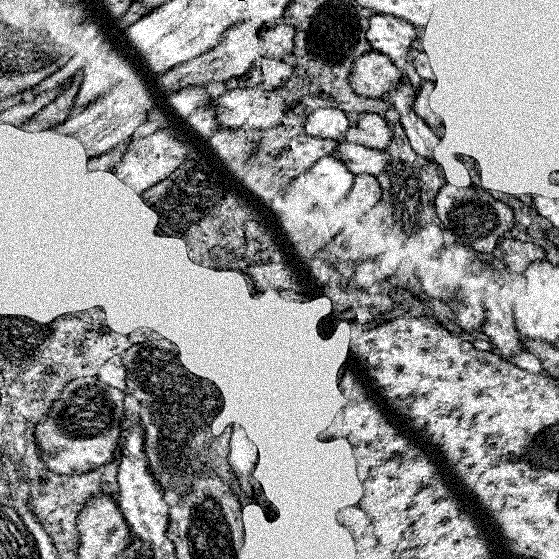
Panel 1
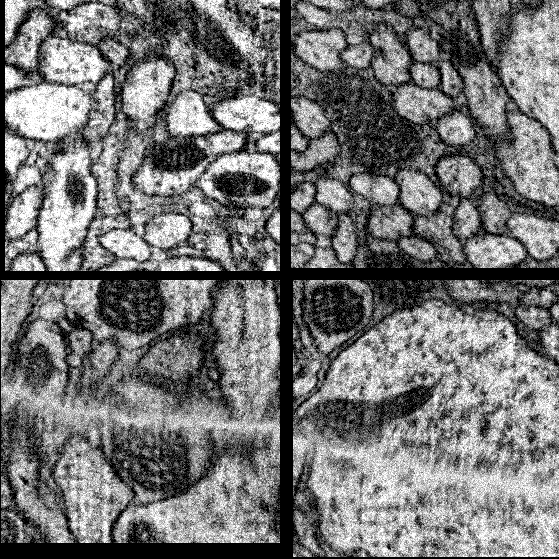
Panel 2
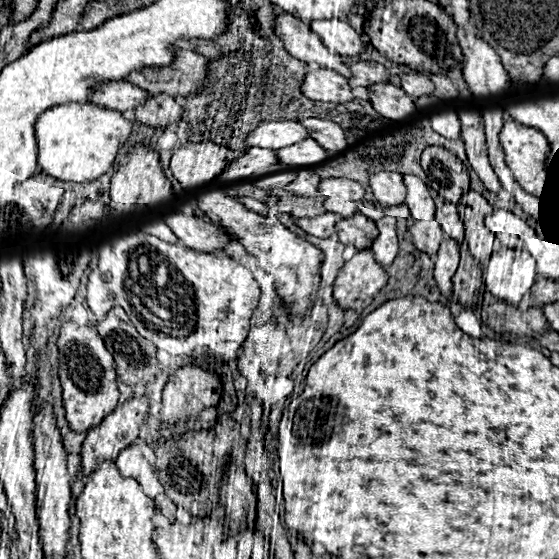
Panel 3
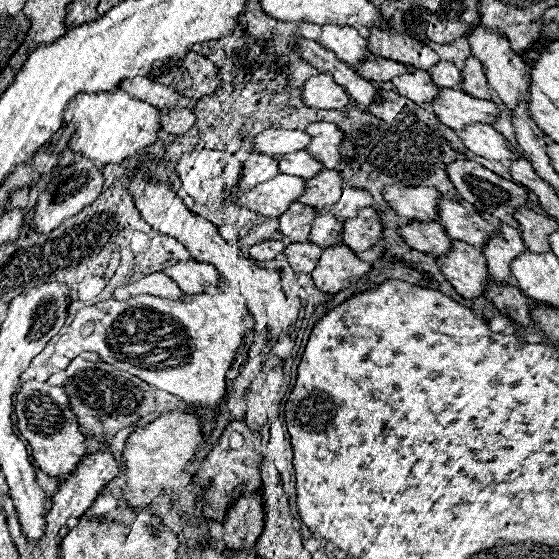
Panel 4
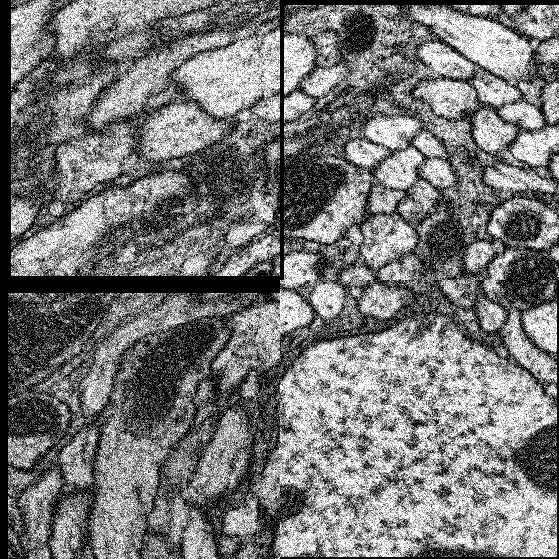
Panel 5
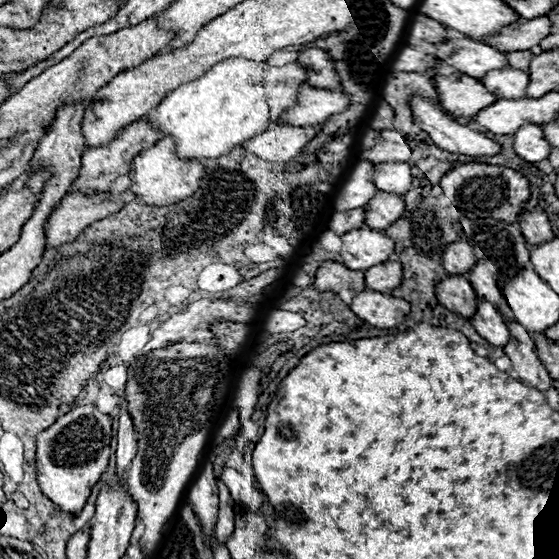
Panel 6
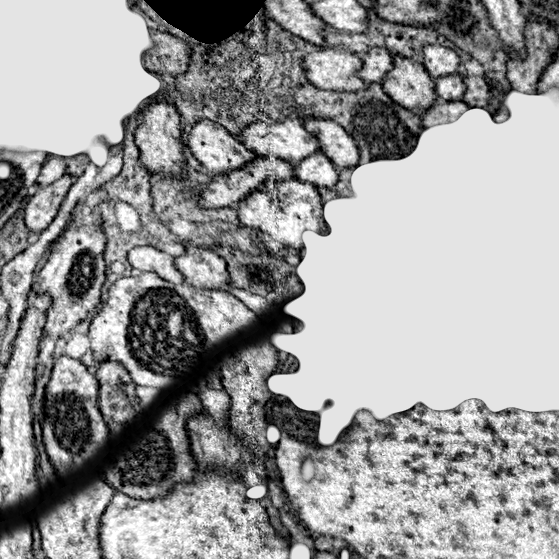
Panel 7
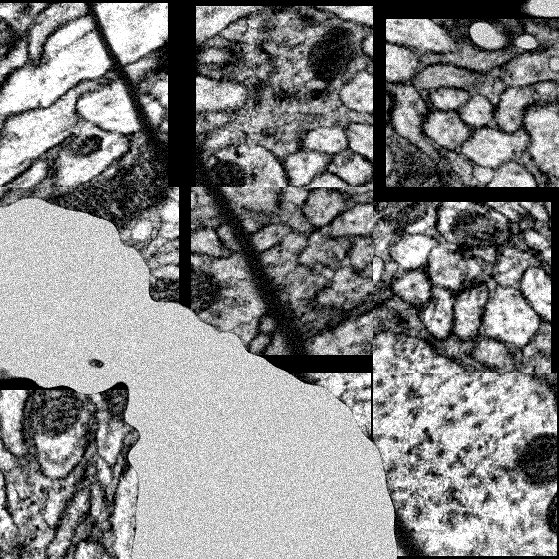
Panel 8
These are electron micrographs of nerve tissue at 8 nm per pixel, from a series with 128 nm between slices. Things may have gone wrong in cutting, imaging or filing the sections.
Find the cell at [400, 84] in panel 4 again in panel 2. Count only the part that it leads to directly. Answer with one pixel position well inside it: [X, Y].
[423, 49]

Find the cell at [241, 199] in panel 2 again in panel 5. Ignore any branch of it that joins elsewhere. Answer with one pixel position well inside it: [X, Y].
[399, 172]

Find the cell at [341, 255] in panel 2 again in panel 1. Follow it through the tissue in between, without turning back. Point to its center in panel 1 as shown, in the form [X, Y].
[372, 273]

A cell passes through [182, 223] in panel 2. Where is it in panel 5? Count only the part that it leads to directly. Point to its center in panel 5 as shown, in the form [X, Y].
[296, 273]

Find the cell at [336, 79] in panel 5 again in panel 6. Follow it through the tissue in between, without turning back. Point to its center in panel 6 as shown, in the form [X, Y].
[315, 106]

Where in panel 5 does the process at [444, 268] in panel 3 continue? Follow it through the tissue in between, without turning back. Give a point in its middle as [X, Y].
[492, 317]

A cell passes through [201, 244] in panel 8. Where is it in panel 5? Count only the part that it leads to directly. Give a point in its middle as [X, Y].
[180, 309]

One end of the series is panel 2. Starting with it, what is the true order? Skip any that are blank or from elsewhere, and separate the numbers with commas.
2, 7, 3, 4, 8, 1, 6, 5

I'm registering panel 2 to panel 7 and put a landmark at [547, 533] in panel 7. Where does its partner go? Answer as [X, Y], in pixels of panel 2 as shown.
[545, 535]

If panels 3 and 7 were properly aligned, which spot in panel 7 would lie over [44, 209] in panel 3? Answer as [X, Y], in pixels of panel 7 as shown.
[31, 163]

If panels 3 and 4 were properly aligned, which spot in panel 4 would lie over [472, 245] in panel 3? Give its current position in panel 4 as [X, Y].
[489, 243]

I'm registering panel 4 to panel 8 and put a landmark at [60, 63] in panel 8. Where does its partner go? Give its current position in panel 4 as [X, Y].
[76, 66]

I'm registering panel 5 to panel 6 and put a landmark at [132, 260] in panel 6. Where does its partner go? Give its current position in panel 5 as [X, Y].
[109, 238]

